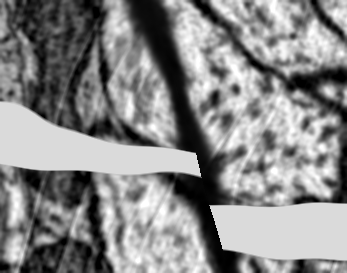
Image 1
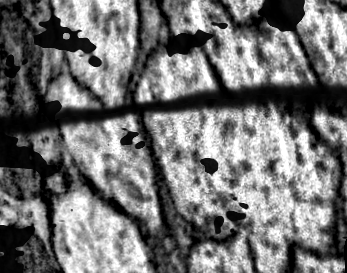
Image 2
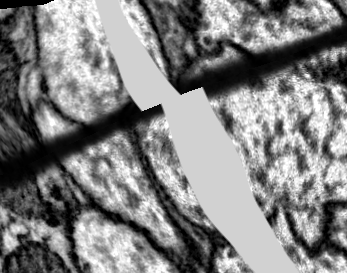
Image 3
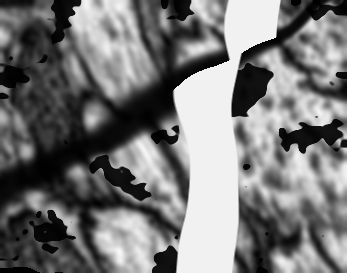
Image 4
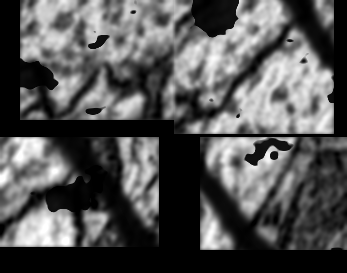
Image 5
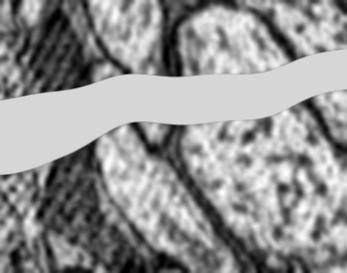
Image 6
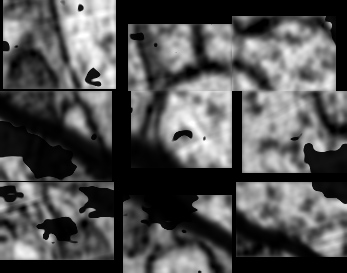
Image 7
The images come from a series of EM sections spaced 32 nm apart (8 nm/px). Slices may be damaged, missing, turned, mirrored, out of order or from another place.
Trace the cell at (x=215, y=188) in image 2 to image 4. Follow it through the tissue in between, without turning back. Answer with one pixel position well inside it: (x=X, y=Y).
(x=264, y=116)

